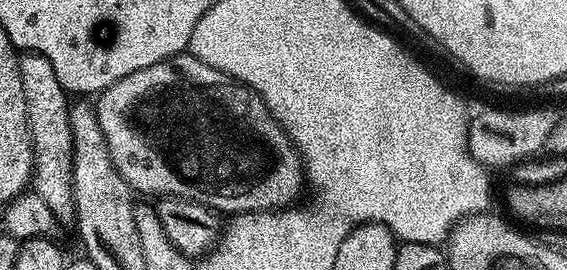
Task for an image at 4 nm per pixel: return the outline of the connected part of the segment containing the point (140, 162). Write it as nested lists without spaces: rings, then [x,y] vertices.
[[[191,54],[172,56],[154,66],[146,66],[146,70],[134,70],[134,74],[126,74],[126,78],[105,88],[99,93],[97,100],[100,101],[95,101],[94,104],[96,117],[108,143],[112,161],[118,174],[122,174],[125,182],[132,187],[133,193],[145,192],[146,195],[152,196],[151,198],[172,197],[178,200],[192,200],[195,204],[202,204],[205,208],[213,209],[220,214],[284,210],[295,205],[292,203],[300,196],[300,183],[305,183],[306,180],[305,173],[302,171],[300,153],[297,152],[292,139],[284,133],[284,127],[268,111],[268,107],[264,105],[264,99],[257,92],[249,90],[245,84],[241,84],[239,80],[234,80],[226,73],[206,66],[206,62],[194,58]]]

